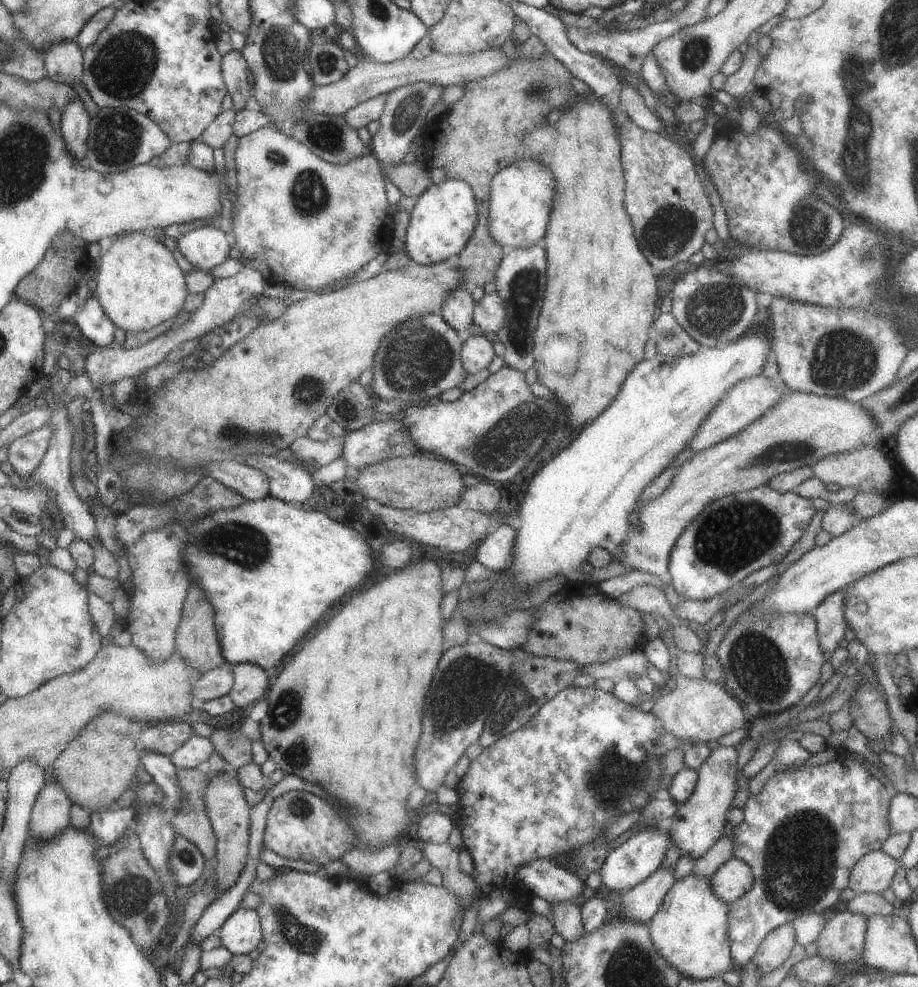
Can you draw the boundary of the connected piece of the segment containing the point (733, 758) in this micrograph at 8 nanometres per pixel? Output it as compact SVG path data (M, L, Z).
M720 746L711 752L698 771L685 767L674 776L668 791L678 805L678 811L667 822L667 834L679 858L687 856L697 860L723 838L726 813L731 808L737 788L737 750L738 747Z

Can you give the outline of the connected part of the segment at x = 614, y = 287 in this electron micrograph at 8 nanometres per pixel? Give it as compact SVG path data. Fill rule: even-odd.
M590 92L586 96L577 94L576 98L571 102L571 106L566 106L560 110L560 120L556 124L550 124L546 120L545 123L539 123L527 135L523 136L523 146L525 147L525 158L534 160L539 164L544 164L548 170L552 170L552 176L556 180L556 192L551 205L551 214L549 224L543 237L544 251L546 252L547 268L545 271L546 285L545 296L541 305L541 312L537 321L537 328L534 332L534 355L535 366L538 369L538 380L544 386L548 386L552 392L556 392L556 398L568 408L568 420L572 426L582 426L590 420L594 420L618 394L618 390L622 388L622 382L626 380L626 376L632 372L632 368L644 358L644 346L648 342L648 328L652 324L654 312L658 308L661 299L658 295L657 282L659 274L644 258L644 254L640 252L631 220L624 210L624 202L622 202L622 194L624 194L624 172L620 168L621 145L619 140L619 128L615 119L615 112L610 106L604 105L599 97Z

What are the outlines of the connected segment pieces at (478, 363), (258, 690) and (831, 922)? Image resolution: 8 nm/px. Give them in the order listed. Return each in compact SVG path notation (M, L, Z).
M469 334L464 337L459 356L467 374L478 373L489 366L496 356L493 344L494 338L488 335L474 336Z
M232 663L229 668L233 677L229 696L237 709L249 709L265 697L270 686L266 669L251 663Z
M848 910L833 911L816 940L818 956L842 966L860 959L869 918Z

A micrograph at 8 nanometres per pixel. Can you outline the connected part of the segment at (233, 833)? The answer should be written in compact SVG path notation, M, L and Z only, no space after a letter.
M225 771L217 775L213 773L212 778L203 789L205 812L217 839L217 864L213 870L213 877L218 880L220 885L220 891L217 896L236 883L247 862L252 807L246 801L245 789L236 774L230 774L230 772Z

